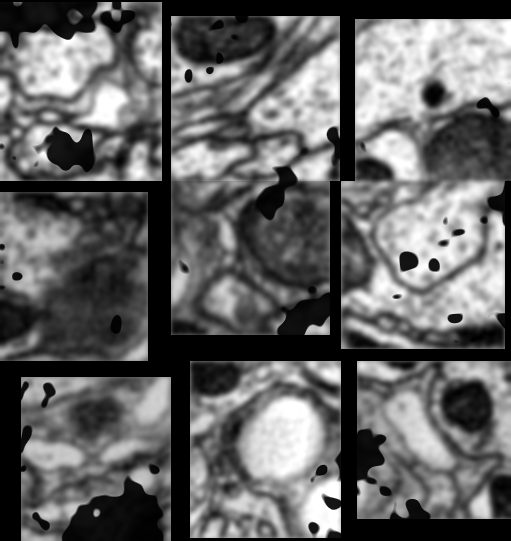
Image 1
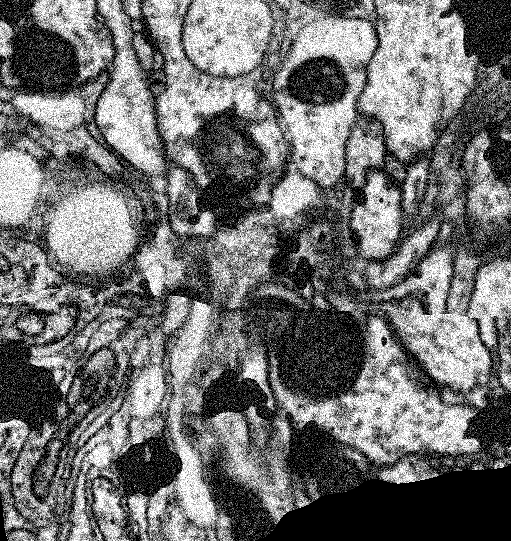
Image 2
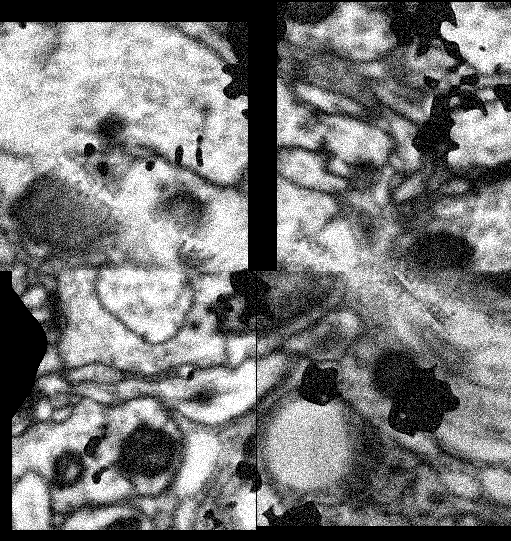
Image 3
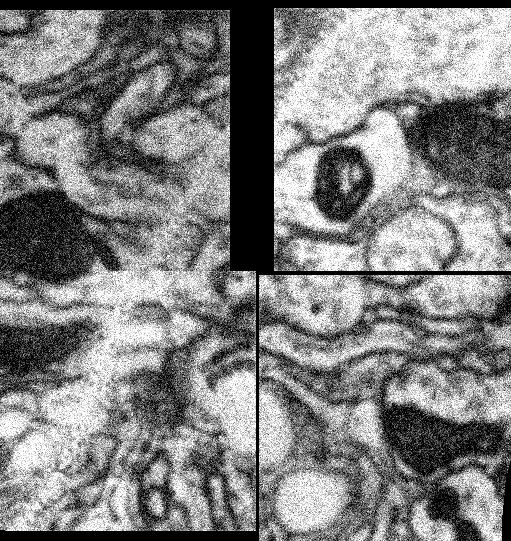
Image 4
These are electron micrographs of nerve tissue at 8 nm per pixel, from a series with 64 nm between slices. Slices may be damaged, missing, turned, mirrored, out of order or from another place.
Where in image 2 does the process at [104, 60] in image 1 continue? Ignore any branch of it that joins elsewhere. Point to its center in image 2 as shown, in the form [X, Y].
[506, 292]

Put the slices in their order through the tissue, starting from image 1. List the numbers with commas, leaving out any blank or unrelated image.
1, 3, 2, 4

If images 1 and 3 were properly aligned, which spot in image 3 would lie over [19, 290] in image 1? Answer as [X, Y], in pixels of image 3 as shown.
[508, 259]

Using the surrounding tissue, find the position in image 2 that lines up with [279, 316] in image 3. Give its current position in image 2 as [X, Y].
[207, 164]

